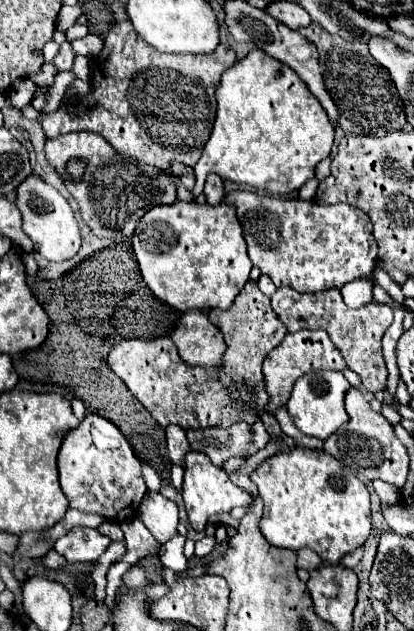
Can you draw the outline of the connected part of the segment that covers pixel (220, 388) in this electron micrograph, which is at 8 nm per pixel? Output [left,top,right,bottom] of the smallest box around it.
[107,279,287,427]

